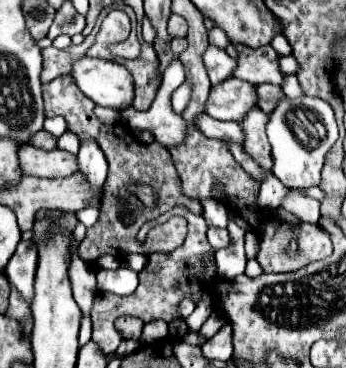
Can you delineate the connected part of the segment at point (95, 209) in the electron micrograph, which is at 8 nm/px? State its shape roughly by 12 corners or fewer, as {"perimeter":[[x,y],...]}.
{"perimeter":[[99,205],[77,211],[77,219],[89,229],[99,221]]}

